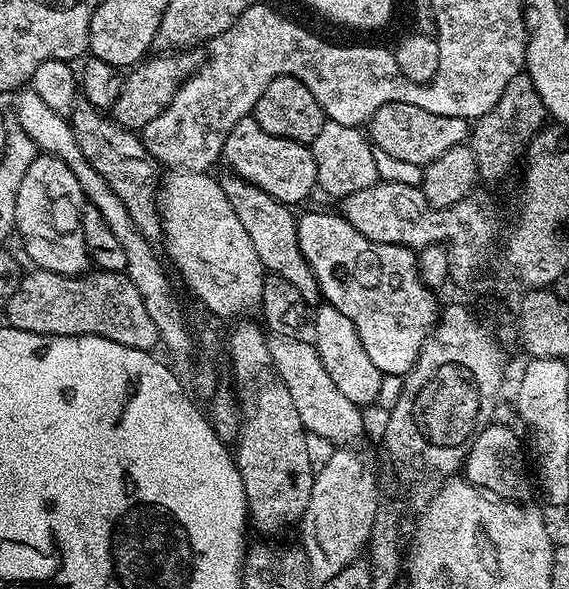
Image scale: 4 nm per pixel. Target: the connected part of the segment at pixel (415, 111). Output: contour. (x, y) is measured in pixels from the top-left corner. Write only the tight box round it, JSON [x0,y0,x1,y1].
[367,103,471,167]

